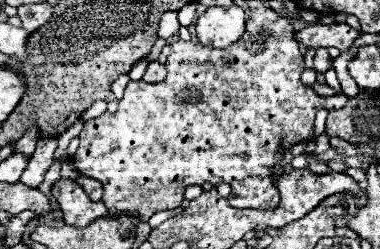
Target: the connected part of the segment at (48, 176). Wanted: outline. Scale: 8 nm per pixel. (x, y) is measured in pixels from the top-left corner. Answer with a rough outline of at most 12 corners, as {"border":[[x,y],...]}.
{"border":[[54,160],[45,174],[39,190],[52,202],[53,210],[59,205],[51,194],[51,186],[61,178],[60,160]]}

